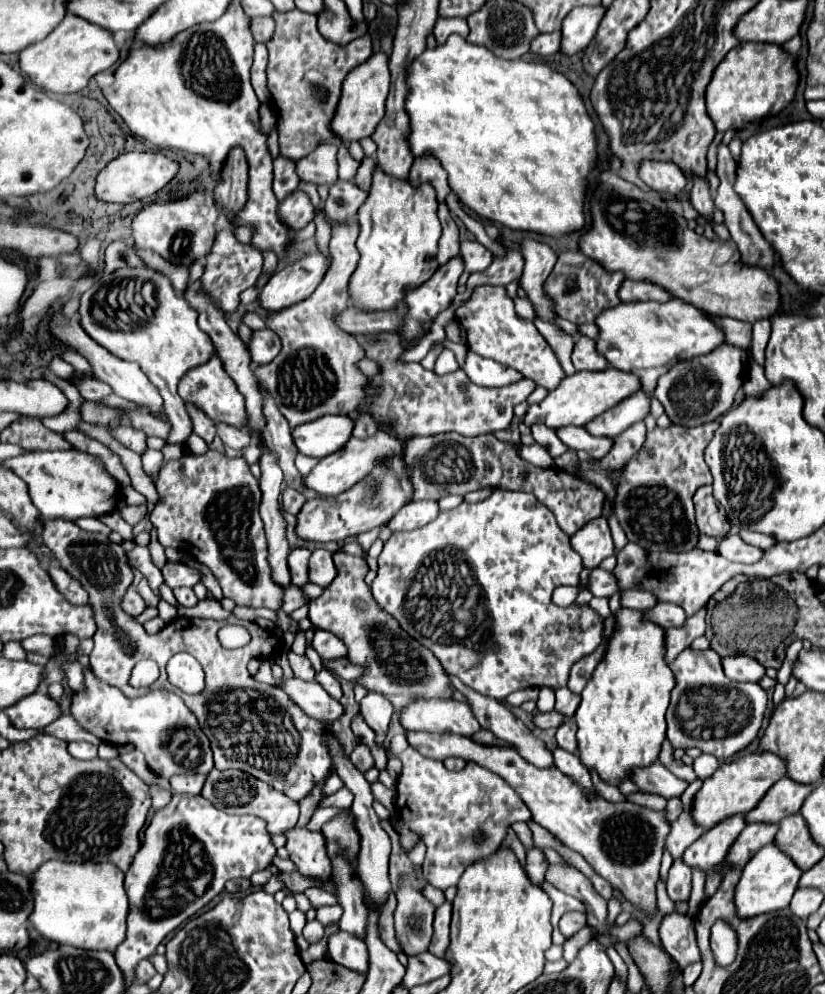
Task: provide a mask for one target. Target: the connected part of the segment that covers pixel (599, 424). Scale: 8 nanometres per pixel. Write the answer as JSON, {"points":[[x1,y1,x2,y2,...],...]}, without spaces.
{"points":[[639,390,635,396,623,400,615,408,599,414,599,418,593,418,593,422,587,422,585,428,591,436,615,438,631,424,643,420,647,414,649,414,649,398,645,396,643,390]]}

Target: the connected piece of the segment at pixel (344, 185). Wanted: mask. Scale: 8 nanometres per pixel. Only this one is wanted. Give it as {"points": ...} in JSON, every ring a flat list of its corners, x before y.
{"points":[[337,180,331,190,329,198,325,200,325,214,337,222,357,218,359,206,367,200,367,192,359,190,353,182]]}

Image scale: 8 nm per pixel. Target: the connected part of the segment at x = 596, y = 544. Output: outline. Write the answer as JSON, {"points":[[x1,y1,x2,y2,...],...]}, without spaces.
{"points":[[605,518,587,522,587,526,579,530,579,534,571,536,571,546,581,556,583,568,589,568,589,570,597,568,607,556,615,554,611,530]]}

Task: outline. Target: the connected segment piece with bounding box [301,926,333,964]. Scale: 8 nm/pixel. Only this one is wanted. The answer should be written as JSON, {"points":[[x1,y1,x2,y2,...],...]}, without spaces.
{"points":[[331,926,331,928,325,928,325,938,323,938,319,944,311,944,307,950,303,950,303,952,301,952,301,956,303,956,303,960,305,960,307,964,311,964,311,962,315,962,315,960,323,960,323,958,325,958,329,932,333,932,333,926]]}

